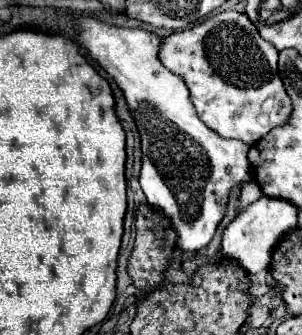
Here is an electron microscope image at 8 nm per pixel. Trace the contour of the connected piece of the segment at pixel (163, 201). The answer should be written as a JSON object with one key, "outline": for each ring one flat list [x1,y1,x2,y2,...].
{"outline":[[76,17,76,23,80,27,74,41,88,51,92,59,100,63,100,67,116,81,116,85,122,89,124,99,128,103,128,111,136,121,138,133,140,133,140,149,142,149,142,169,140,169,140,185,142,191,152,207,158,207,166,213,166,217,172,221,176,233,178,233,178,247,186,253,200,251,210,243,210,239,216,233,218,223,222,221,226,213,228,195,234,187,240,187,242,183,254,181,254,173,248,161,248,149,250,145,244,145,238,139,224,139,212,129,204,125,204,121,198,117,188,87,182,77,176,77,172,71,168,71,160,59,158,59,158,45,160,37,144,31,144,29,126,29,126,27,114,27,108,23,102,23,94,17]]}

